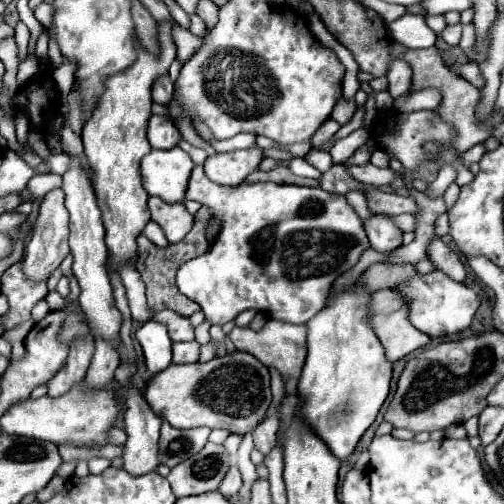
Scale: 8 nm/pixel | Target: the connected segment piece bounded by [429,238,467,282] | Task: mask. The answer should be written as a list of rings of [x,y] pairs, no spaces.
[[[435,238],[429,246],[429,260],[447,276],[451,276],[457,282],[465,282],[467,270],[463,266],[463,260],[457,252],[453,252],[445,242]]]

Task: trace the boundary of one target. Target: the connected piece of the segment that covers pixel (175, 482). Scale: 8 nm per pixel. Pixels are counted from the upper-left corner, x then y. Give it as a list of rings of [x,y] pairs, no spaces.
[[[207,442],[203,450],[171,468],[167,480],[177,498],[213,492],[229,470],[229,454],[223,446]]]

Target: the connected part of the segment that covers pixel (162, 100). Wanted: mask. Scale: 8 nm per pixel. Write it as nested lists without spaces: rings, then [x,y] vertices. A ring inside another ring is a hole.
[[[163,74],[159,76],[155,82],[153,82],[153,88],[151,88],[151,96],[155,102],[159,104],[167,104],[171,100],[171,94],[173,94],[173,82],[169,82],[169,74]]]

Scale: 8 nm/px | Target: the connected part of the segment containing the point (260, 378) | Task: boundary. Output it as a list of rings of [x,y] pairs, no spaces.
[[[233,352],[213,358],[205,364],[171,364],[151,378],[145,398],[157,416],[167,418],[175,428],[223,428],[231,434],[245,436],[263,422],[271,404],[271,378],[267,366],[247,352]]]

